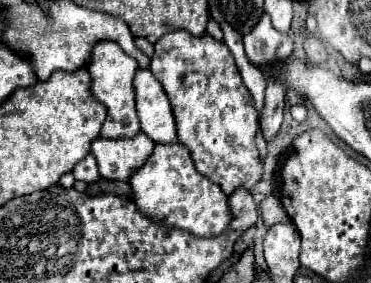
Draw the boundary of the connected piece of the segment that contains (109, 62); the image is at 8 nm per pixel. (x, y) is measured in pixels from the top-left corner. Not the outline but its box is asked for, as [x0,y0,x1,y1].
[89,42,139,138]

